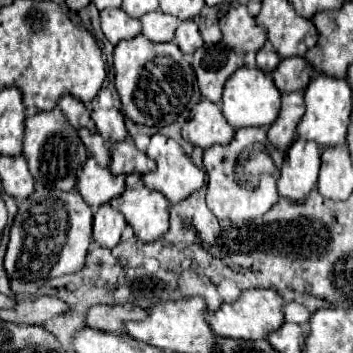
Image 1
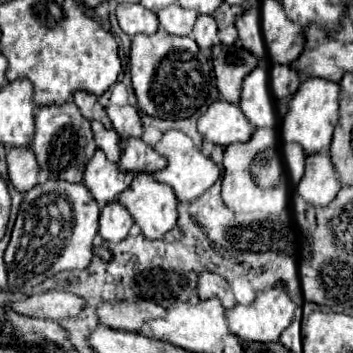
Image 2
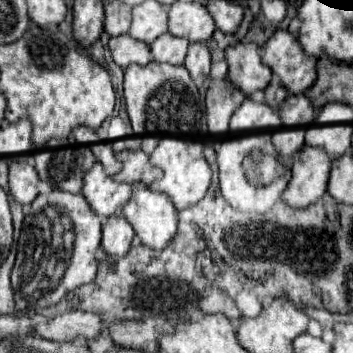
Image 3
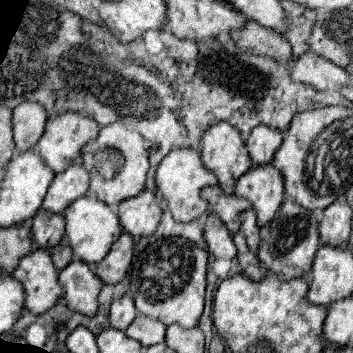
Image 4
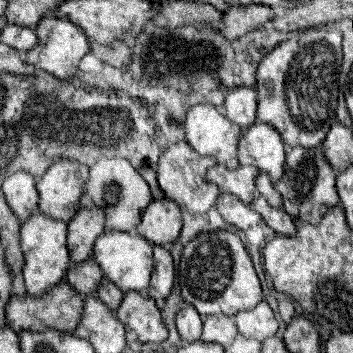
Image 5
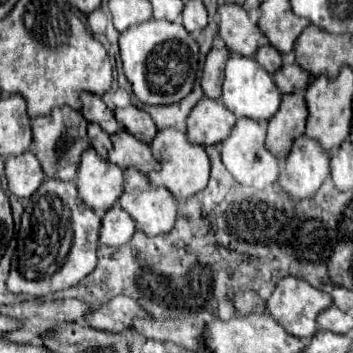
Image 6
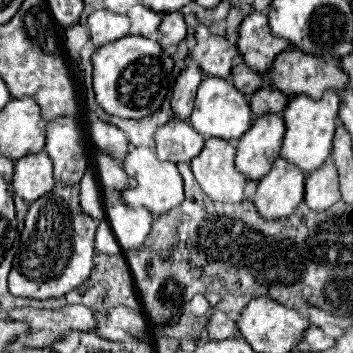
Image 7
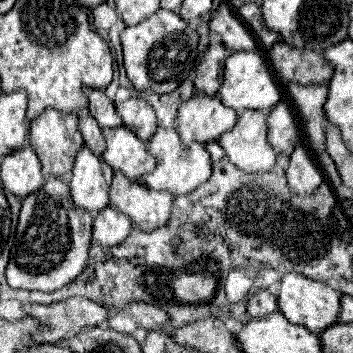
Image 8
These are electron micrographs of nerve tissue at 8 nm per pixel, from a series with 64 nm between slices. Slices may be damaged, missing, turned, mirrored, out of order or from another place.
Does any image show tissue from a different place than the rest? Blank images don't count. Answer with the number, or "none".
none

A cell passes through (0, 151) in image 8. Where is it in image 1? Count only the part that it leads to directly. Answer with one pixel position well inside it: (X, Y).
(2, 120)

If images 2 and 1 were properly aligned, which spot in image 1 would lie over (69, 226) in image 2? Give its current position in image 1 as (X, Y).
(62, 233)

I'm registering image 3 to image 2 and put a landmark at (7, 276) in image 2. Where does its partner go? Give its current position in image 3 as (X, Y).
(17, 298)

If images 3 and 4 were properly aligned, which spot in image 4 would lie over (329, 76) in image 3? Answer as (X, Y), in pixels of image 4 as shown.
(2, 256)

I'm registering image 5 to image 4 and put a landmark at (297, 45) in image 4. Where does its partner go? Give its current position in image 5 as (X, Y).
(226, 6)

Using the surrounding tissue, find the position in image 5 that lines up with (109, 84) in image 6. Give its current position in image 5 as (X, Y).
(266, 247)

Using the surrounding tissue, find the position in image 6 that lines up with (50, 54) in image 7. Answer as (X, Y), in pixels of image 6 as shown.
(45, 50)

